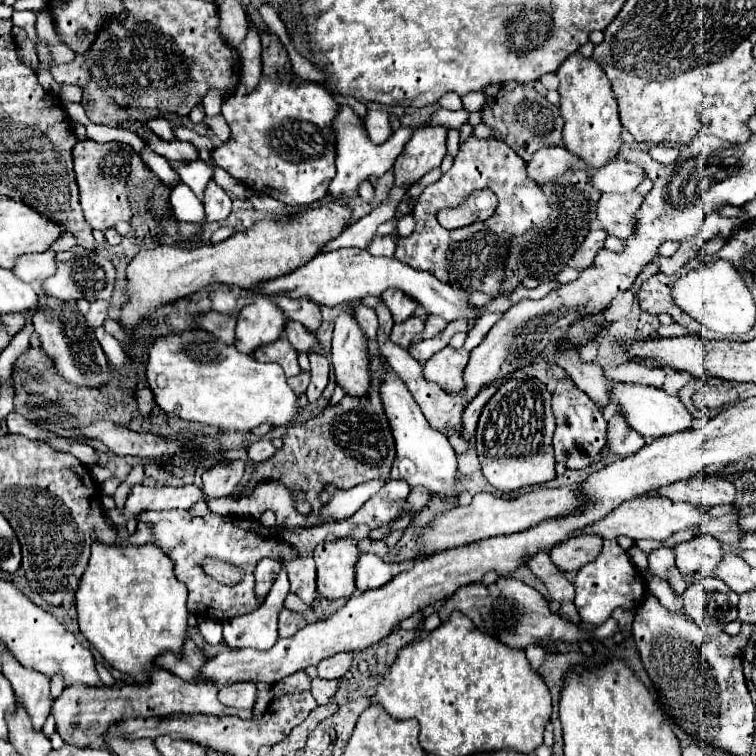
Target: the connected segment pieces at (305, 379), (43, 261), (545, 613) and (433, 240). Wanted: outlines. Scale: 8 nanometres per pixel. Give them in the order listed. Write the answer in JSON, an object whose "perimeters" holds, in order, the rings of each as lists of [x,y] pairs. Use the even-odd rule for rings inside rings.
{"perimeters":[[[[303,372],[303,374],[299,374],[299,376],[295,376],[295,378],[287,378],[287,382],[289,382],[289,386],[293,388],[293,392],[297,394],[297,398],[307,390],[307,384],[309,384],[309,374],[307,372]]],[[[47,250],[43,254],[27,254],[19,258],[13,268],[13,274],[19,276],[23,282],[41,284],[45,278],[55,274],[55,252]]],[[[499,578],[497,582],[493,582],[489,586],[485,586],[481,582],[473,582],[473,584],[459,588],[441,606],[439,618],[447,620],[453,610],[461,610],[463,614],[467,614],[473,620],[473,624],[479,630],[495,636],[497,640],[501,640],[503,644],[507,644],[511,648],[527,648],[529,644],[551,646],[557,640],[565,640],[565,642],[579,642],[579,640],[589,640],[589,638],[603,640],[603,638],[611,638],[617,632],[617,622],[613,618],[603,622],[593,632],[585,632],[585,630],[573,626],[571,622],[553,614],[549,610],[547,600],[535,588],[523,584],[515,578]]],[[[467,138],[467,142],[459,148],[451,170],[445,172],[439,182],[427,186],[419,196],[413,208],[417,228],[409,238],[399,238],[395,258],[411,268],[431,272],[441,282],[459,286],[463,290],[481,290],[489,296],[495,296],[501,290],[505,276],[507,242],[513,236],[527,232],[529,228],[541,226],[551,212],[547,196],[527,176],[525,166],[525,160],[519,158],[515,150],[495,138]],[[477,188],[489,188],[497,194],[499,206],[495,214],[489,220],[473,222],[473,226],[467,228],[445,230],[437,222],[437,212],[441,208],[459,206]]]]}

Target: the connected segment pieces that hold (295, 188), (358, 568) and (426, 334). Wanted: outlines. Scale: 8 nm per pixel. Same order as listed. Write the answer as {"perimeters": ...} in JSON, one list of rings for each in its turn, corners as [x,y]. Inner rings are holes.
{"perimeters":[[[[263,32],[261,46],[263,72],[259,84],[253,90],[247,90],[241,80],[235,92],[221,104],[221,114],[227,120],[233,138],[211,152],[211,164],[199,158],[193,162],[169,164],[197,198],[203,198],[203,190],[213,178],[213,170],[222,168],[253,192],[263,192],[287,206],[311,204],[327,194],[329,182],[335,176],[335,138],[331,122],[339,104],[321,84],[301,78],[287,80],[287,76],[283,76],[289,74],[289,56],[275,34]]],[[[359,554],[355,564],[355,586],[359,592],[383,586],[393,578],[391,566],[375,554]]],[[[427,316],[423,332],[421,332],[421,334],[417,334],[417,336],[413,338],[413,344],[417,344],[417,342],[423,342],[423,340],[427,340],[427,338],[437,336],[445,326],[447,326],[447,320],[439,318],[439,316]]]]}

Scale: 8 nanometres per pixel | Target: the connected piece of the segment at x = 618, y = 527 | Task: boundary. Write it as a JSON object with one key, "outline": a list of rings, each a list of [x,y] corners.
{"outline":[[[643,494],[637,498],[631,498],[627,502],[623,502],[623,506],[617,506],[613,510],[613,514],[607,514],[605,518],[601,518],[599,522],[593,522],[591,526],[585,526],[581,532],[573,534],[573,536],[585,536],[585,534],[597,534],[601,538],[617,538],[617,536],[627,536],[631,540],[639,540],[639,538],[651,538],[651,540],[667,540],[671,534],[683,530],[683,528],[695,528],[699,534],[711,534],[715,538],[719,538],[719,542],[723,544],[735,544],[739,542],[739,538],[743,536],[739,524],[737,524],[739,516],[729,514],[729,516],[721,516],[721,518],[713,518],[713,516],[705,516],[701,514],[701,510],[693,504],[687,502],[671,502],[659,494]]]}

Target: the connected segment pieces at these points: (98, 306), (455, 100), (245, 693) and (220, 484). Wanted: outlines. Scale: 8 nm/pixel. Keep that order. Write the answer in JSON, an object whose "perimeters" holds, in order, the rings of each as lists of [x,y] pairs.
{"perimeters":[[[[95,300],[93,304],[91,304],[91,310],[89,310],[89,314],[87,314],[87,324],[91,326],[91,328],[97,328],[97,326],[101,326],[103,322],[105,322],[105,318],[107,318],[107,312],[109,312],[109,300]]],[[[445,94],[445,96],[441,96],[441,98],[439,98],[439,106],[449,108],[449,110],[459,110],[459,108],[463,108],[461,98],[459,98],[457,94]]],[[[237,682],[219,690],[219,702],[233,708],[253,708],[257,700],[257,688],[253,682]]],[[[233,460],[231,466],[215,466],[215,470],[205,470],[201,476],[205,498],[213,500],[231,496],[231,492],[235,490],[243,476],[243,468],[245,468],[243,460]]]]}

